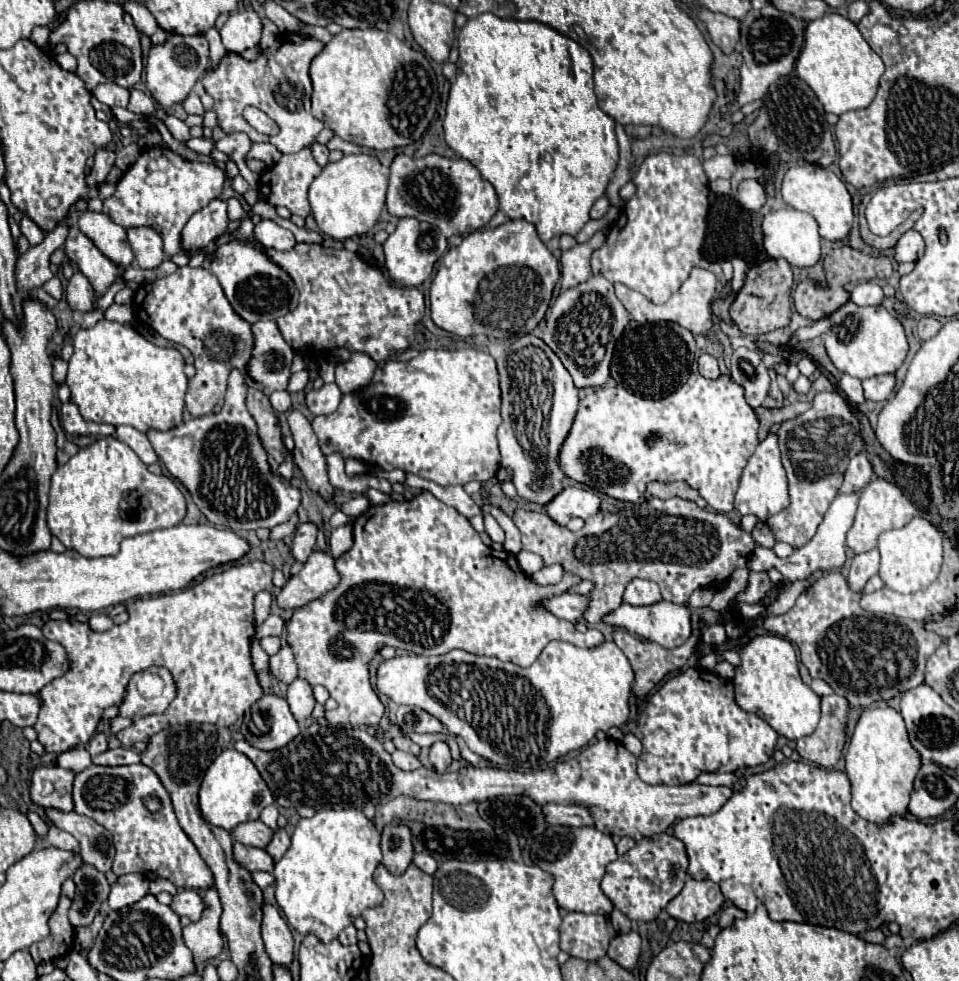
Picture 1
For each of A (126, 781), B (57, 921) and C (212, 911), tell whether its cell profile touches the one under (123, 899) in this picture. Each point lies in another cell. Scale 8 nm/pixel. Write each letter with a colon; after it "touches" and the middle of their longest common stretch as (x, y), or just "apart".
A: touches (134, 872)
B: apart
C: apart

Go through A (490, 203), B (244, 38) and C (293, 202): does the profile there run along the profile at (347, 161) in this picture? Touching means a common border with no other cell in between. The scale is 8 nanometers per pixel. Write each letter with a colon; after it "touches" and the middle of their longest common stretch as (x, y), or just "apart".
A: touches (386, 189)
B: apart
C: touches (308, 191)

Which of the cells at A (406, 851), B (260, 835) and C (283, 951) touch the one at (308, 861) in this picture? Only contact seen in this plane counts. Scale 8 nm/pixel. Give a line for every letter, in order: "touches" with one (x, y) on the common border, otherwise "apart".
A: touches (380, 848)
B: apart
C: touches (285, 919)

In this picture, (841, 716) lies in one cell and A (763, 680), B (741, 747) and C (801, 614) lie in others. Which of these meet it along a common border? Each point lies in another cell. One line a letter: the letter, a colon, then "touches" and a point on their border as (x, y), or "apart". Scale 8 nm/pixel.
A: touches (817, 723)
B: apart
C: touches (845, 698)

